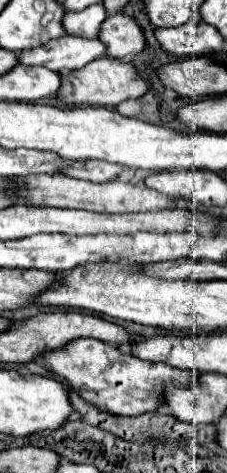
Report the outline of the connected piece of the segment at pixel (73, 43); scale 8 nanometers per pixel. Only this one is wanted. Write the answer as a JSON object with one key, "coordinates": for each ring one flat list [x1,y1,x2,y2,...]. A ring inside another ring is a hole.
{"coordinates":[[64,35,60,39,52,39,52,43,44,43,44,47,34,47,32,51,20,51,20,65,42,65,50,71,74,71,84,67,86,63,102,57,106,51,104,43,98,39,84,39]]}

